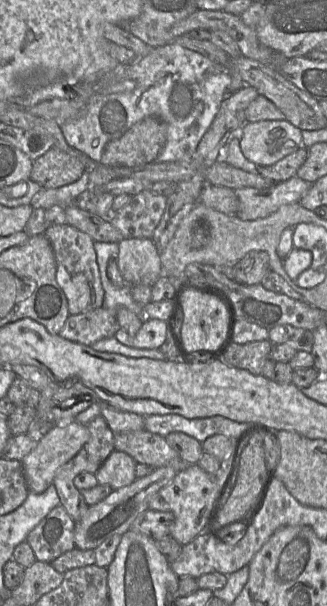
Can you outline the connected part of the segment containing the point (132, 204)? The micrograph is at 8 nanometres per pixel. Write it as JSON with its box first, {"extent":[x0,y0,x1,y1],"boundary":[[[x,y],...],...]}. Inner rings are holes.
{"extent":[110,189,166,239],"boundary":[[[145,189],[132,196],[121,210],[113,211],[110,222],[123,234],[125,239],[152,239],[163,216],[166,202],[166,197]]]}

